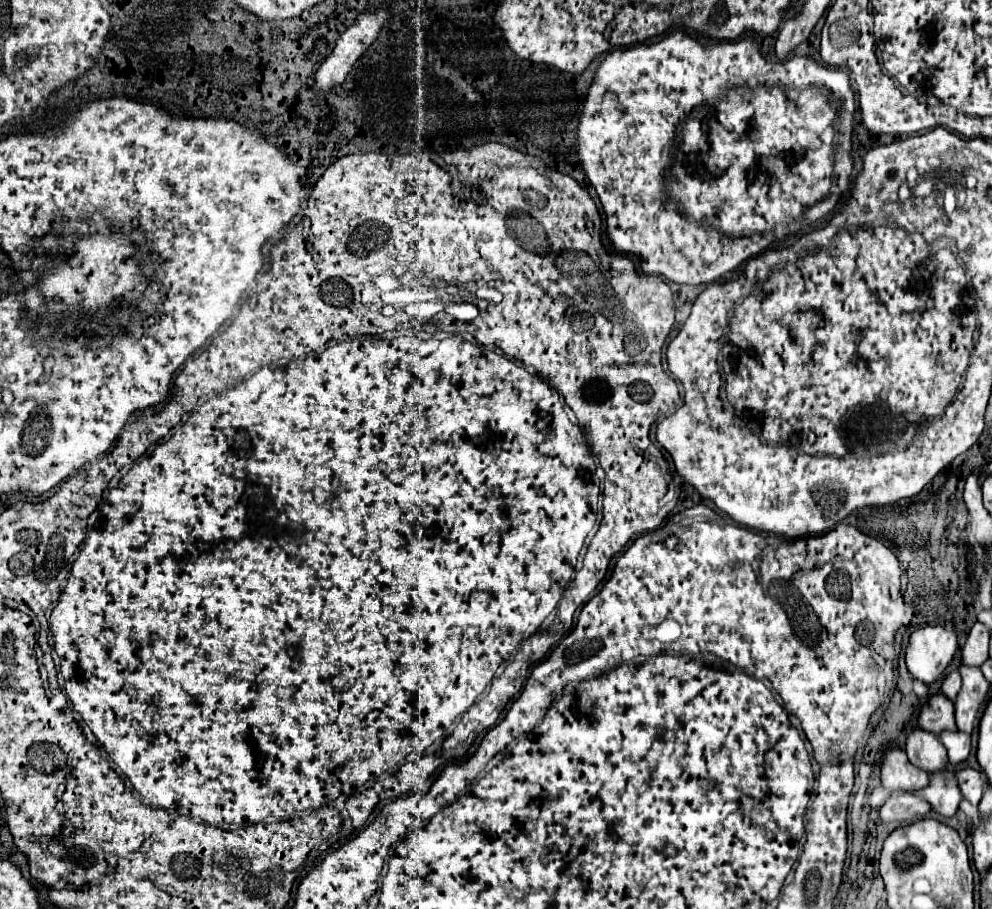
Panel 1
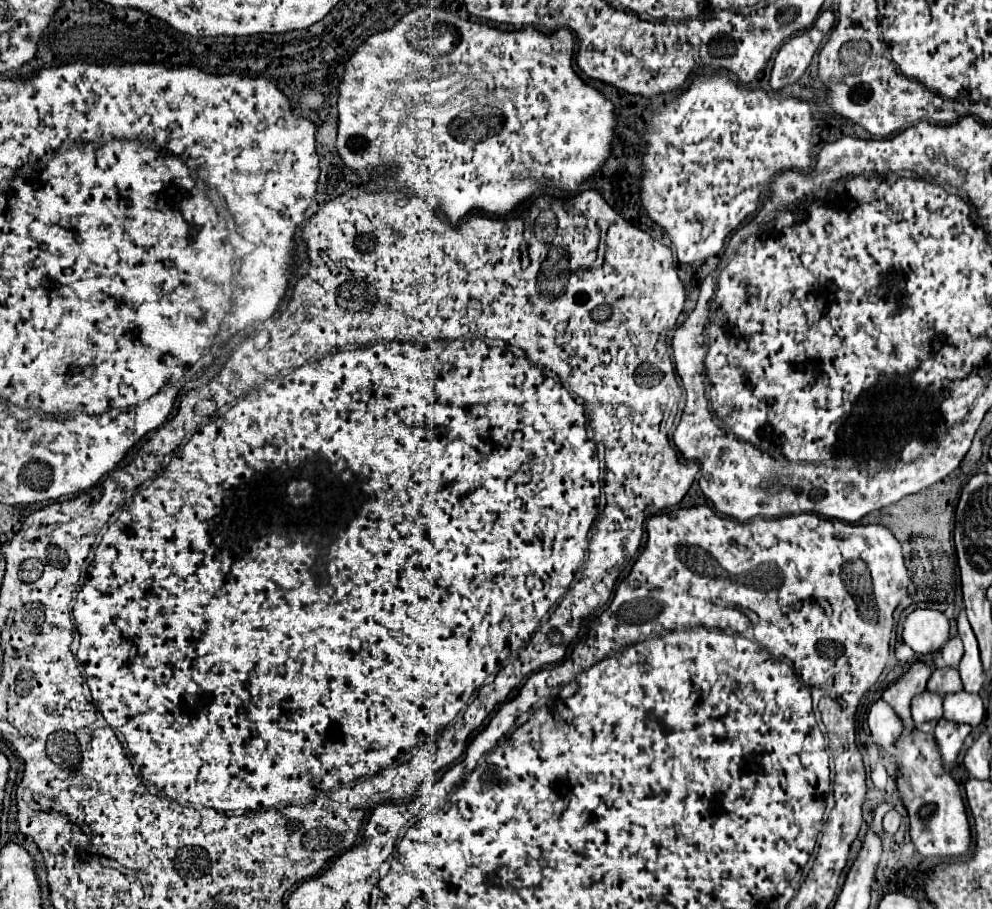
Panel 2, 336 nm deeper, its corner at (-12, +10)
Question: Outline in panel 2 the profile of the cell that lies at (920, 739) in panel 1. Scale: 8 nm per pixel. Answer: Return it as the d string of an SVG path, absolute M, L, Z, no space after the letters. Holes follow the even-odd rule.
M923 691L915 701L911 701L911 713L919 731L933 733L937 721L943 717L943 697Z

